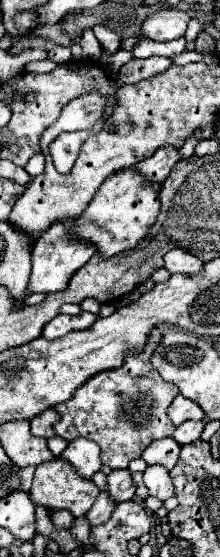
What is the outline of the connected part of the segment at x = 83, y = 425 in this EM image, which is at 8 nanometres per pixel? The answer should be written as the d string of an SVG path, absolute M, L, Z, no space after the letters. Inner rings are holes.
M156 327L142 353L128 355L120 369L94 375L74 393L70 401L54 407L62 415L62 419L54 425L56 435L66 441L76 437L96 441L102 449L102 463L110 469L126 469L128 463L138 459L144 447L148 447L152 441L170 437L176 427L168 419L166 411L178 395L178 387L166 383L150 363L154 347L158 347L162 335L162 329Z

